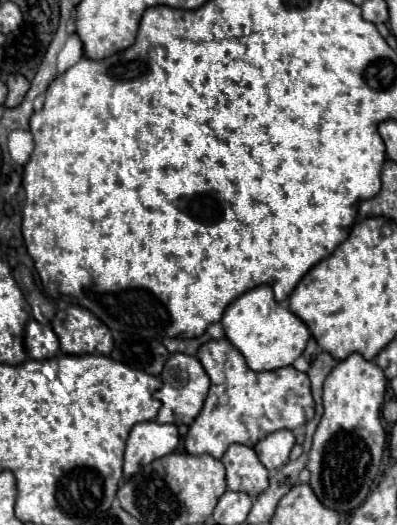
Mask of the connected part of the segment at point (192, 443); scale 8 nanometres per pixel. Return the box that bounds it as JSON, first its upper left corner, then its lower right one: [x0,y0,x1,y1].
[184,337,314,459]

